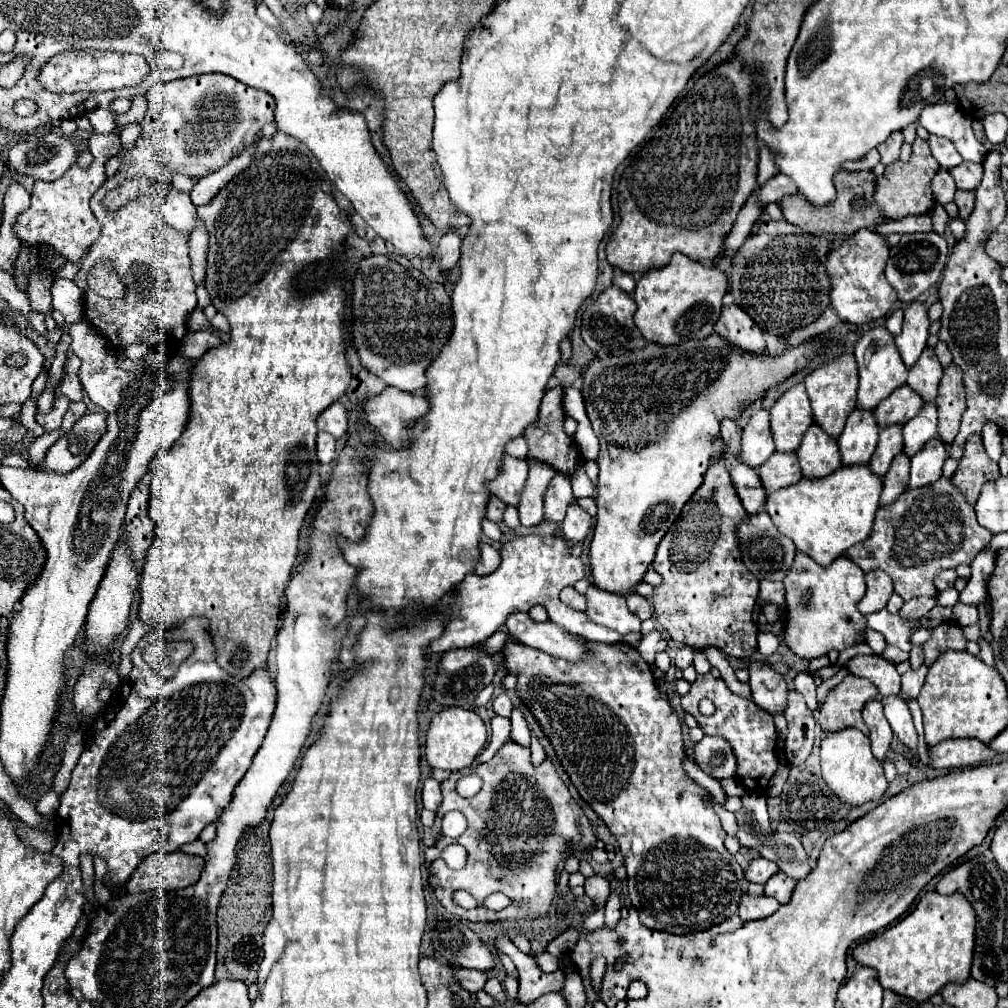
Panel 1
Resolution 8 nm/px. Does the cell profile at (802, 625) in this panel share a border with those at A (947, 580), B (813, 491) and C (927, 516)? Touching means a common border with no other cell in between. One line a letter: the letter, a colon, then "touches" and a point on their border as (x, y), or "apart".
A: apart
B: touches (816, 561)
C: touches (855, 563)

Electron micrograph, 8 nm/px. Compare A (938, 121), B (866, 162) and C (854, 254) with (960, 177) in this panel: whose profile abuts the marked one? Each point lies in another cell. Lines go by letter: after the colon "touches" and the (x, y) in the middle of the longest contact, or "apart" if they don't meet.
A: touches (972, 161)
B: apart
C: apart

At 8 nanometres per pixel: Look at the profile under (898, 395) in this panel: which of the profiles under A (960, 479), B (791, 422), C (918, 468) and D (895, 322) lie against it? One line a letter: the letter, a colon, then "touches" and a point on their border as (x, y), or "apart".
A: apart
B: apart
C: apart
D: apart

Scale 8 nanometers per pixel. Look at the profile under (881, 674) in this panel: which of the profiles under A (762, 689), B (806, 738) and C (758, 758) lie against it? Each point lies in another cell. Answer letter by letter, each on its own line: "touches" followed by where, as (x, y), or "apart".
A: apart
B: apart
C: apart

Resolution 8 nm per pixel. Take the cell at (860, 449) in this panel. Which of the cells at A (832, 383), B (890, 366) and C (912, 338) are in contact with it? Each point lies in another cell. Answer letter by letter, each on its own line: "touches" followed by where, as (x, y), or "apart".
A: touches (845, 423)
B: touches (863, 411)
C: apart

